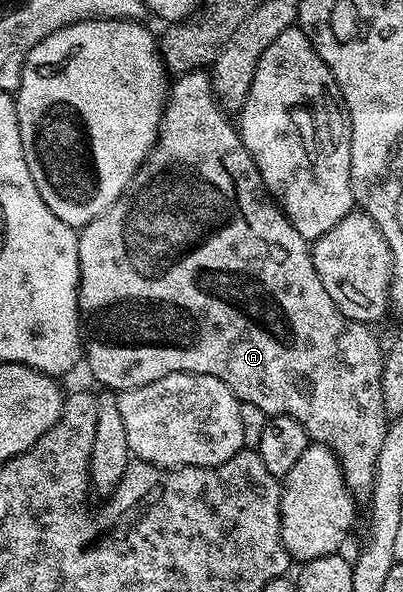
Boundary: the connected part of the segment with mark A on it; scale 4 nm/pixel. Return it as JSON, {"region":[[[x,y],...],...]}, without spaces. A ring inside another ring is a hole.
{"region":[[[208,71],[180,73],[172,81],[165,101],[165,114],[161,117],[161,131],[157,134],[157,142],[150,150],[149,156],[131,178],[125,193],[107,211],[99,214],[99,218],[87,222],[85,227],[77,232],[81,275],[77,287],[77,313],[81,319],[84,363],[89,363],[89,372],[102,384],[102,389],[112,390],[117,394],[126,392],[128,388],[147,386],[167,374],[176,372],[194,372],[219,378],[219,382],[229,387],[242,404],[259,406],[259,410],[263,410],[266,417],[295,418],[299,426],[307,430],[312,443],[326,444],[335,454],[353,499],[358,502],[368,501],[375,482],[375,462],[379,462],[379,450],[383,446],[387,427],[381,385],[385,365],[383,344],[381,348],[370,325],[347,318],[347,314],[343,314],[343,310],[339,310],[339,306],[331,302],[331,294],[323,290],[323,282],[319,282],[319,274],[313,265],[310,241],[301,237],[299,230],[291,226],[285,213],[277,207],[276,200],[269,195],[265,183],[261,181],[261,175],[251,154],[243,146],[240,131],[235,127],[234,121],[232,124],[229,120],[232,120],[230,113],[221,107]]]}

